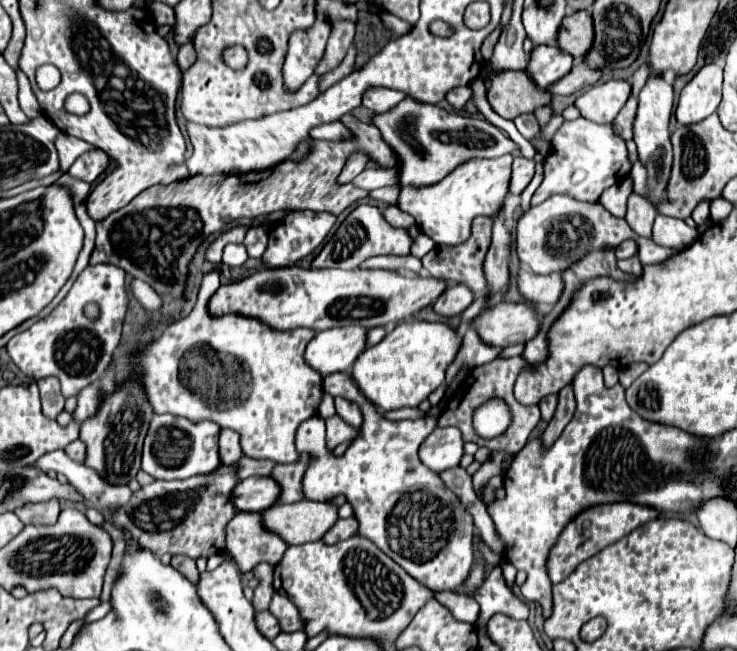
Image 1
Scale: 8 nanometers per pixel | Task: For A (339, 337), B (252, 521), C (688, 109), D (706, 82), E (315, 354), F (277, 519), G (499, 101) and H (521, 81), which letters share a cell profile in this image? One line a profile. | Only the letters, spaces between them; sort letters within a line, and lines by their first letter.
A E
B
C D
F
G H

